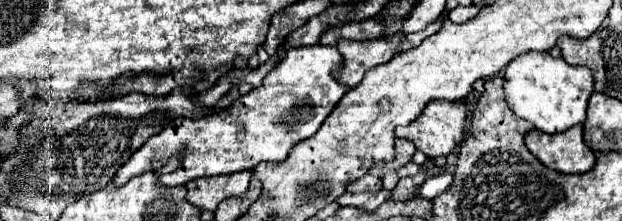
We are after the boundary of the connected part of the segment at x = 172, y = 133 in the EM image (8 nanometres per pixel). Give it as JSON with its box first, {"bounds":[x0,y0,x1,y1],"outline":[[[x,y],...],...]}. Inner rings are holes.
{"bounds":[114,44,350,186],"outline":[[[314,44],[290,48],[288,56],[264,78],[262,86],[234,102],[232,110],[226,108],[200,120],[176,118],[166,126],[166,130],[148,138],[148,142],[118,170],[114,180],[118,184],[126,184],[130,178],[144,172],[158,172],[166,160],[176,154],[182,154],[182,166],[172,174],[160,176],[160,184],[164,186],[178,186],[196,178],[252,170],[260,162],[284,162],[298,142],[316,134],[338,100],[350,90],[334,78],[342,66],[344,60],[336,46]]]}

